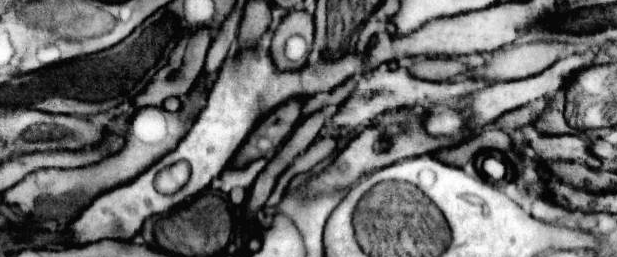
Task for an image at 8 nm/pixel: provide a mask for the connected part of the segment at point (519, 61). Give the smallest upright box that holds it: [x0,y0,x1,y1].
[472,41,568,81]

